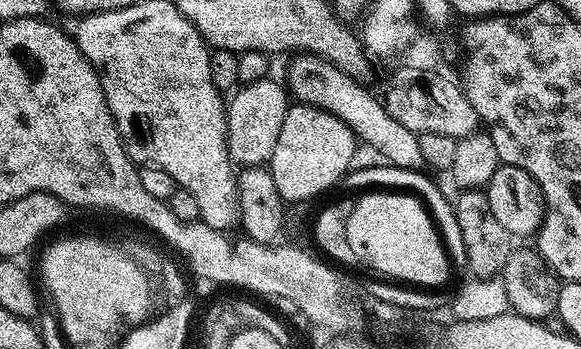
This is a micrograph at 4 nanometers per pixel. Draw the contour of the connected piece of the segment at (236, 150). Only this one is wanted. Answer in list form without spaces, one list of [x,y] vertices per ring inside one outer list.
[[[267,77],[257,82],[245,82],[227,99],[228,155],[237,167],[271,163],[274,144],[278,144],[278,132],[282,132],[282,120],[286,120],[290,105],[289,91],[281,83],[280,87],[272,81]]]

